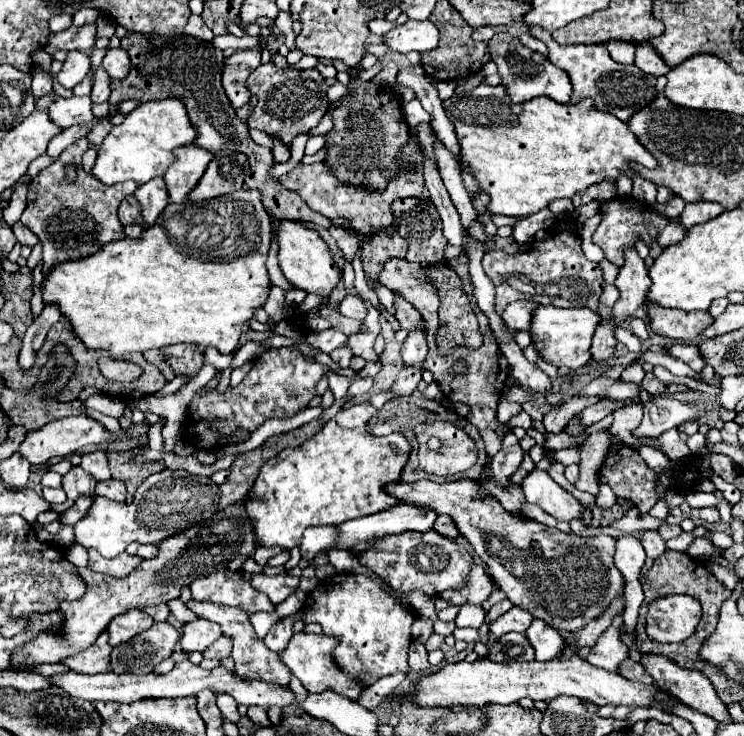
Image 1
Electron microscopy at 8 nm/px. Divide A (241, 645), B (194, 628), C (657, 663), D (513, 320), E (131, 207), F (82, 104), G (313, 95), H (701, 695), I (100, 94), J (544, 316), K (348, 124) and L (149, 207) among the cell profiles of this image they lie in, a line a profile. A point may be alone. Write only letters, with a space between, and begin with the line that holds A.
A
B
C H
D
E
F
G
I
J
K
L

